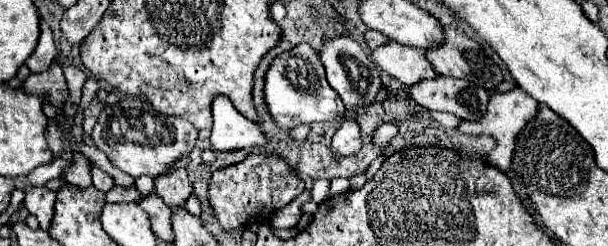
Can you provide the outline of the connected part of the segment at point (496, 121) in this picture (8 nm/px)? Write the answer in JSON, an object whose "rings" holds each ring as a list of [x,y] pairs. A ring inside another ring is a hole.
{"rings":[[[512,88],[510,92],[490,96],[486,116],[476,122],[476,128],[478,128],[476,134],[478,136],[492,136],[498,142],[494,152],[490,152],[490,156],[488,156],[490,164],[494,164],[500,170],[506,170],[510,166],[510,160],[512,160],[512,154],[514,154],[514,140],[516,140],[518,132],[526,126],[526,122],[536,116],[536,112],[538,112],[538,102],[532,96],[528,96],[524,90]]]}

